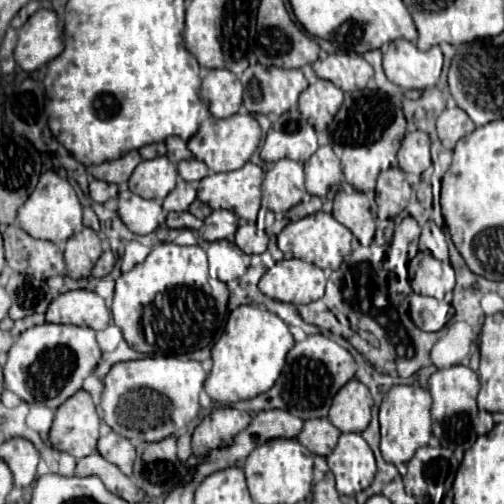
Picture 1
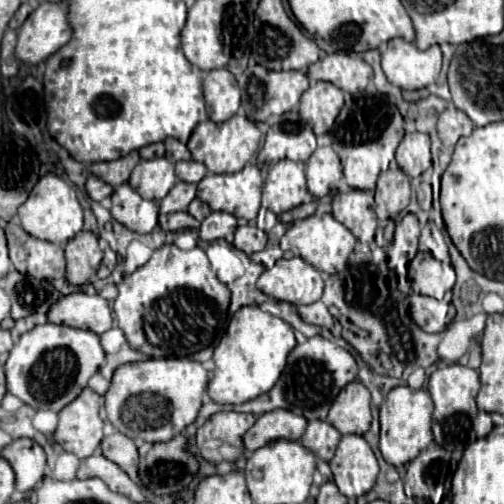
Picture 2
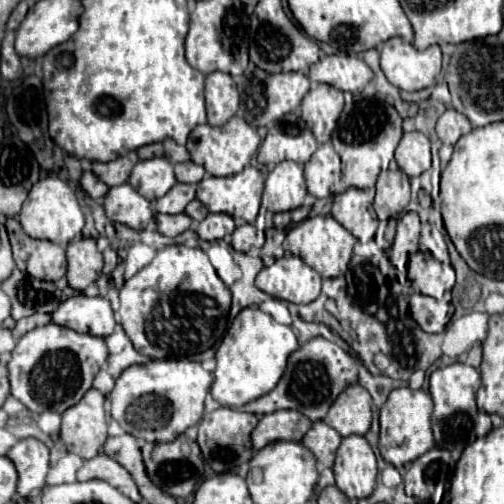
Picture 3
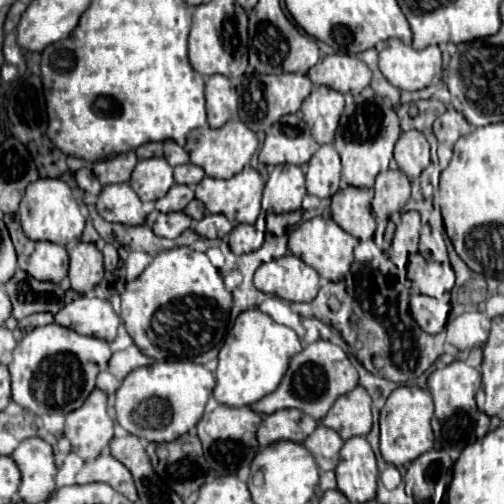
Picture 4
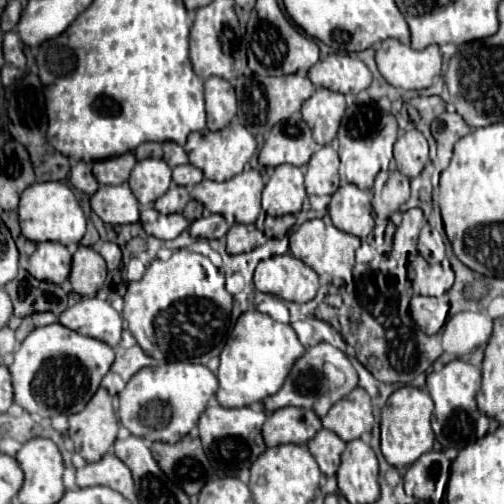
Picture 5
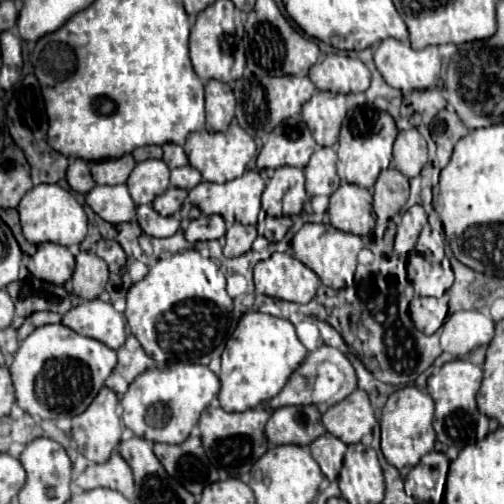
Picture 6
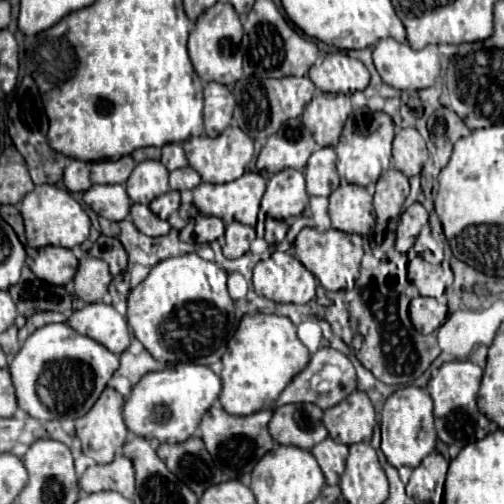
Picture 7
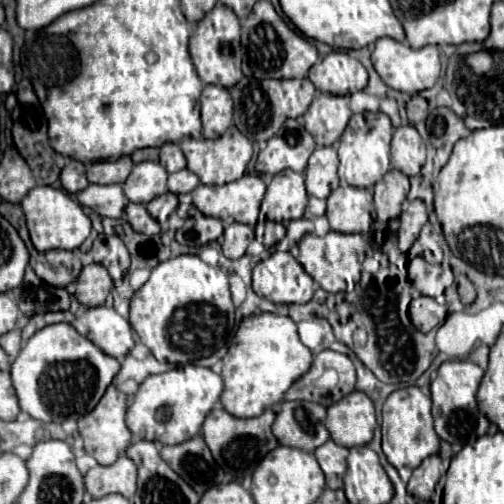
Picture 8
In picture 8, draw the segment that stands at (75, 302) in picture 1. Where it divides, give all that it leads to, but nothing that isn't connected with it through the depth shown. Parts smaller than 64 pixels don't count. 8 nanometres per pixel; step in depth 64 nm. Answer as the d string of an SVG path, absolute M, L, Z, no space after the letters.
M96 306L76 316L72 324L82 336L92 340L104 354L122 360L132 348L132 326L126 318L122 318L114 308Z

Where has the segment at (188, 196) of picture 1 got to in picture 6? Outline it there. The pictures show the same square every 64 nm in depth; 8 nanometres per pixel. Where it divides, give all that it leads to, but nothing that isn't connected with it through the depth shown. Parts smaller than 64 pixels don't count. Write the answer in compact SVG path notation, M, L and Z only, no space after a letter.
M168 188L168 192L160 194L156 200L154 200L154 210L160 214L160 216L172 216L174 212L178 212L182 208L182 202L186 198L186 190L182 188Z

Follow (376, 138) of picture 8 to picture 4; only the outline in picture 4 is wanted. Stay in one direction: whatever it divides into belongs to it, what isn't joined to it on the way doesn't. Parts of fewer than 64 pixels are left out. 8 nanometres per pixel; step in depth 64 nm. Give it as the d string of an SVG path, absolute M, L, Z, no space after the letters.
M348 102L336 130L336 150L342 158L342 180L356 188L372 188L376 174L382 170L382 156L392 158L392 148L400 136L396 112L378 102Z

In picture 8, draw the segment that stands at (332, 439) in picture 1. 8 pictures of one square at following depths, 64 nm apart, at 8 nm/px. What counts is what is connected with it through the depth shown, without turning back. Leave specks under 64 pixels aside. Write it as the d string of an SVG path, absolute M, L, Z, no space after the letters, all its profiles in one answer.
M328 440L326 444L322 444L320 448L316 448L314 452L322 472L326 474L326 486L330 490L338 490L342 488L342 480L344 480L344 472L346 472L346 458L348 458L348 448L334 444L332 440Z

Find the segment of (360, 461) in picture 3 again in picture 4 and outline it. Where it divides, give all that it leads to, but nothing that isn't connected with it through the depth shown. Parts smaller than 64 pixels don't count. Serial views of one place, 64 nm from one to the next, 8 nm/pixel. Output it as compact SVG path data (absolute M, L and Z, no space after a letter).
M354 436L344 442L336 468L336 480L338 490L350 502L368 502L376 496L376 456L366 438Z

